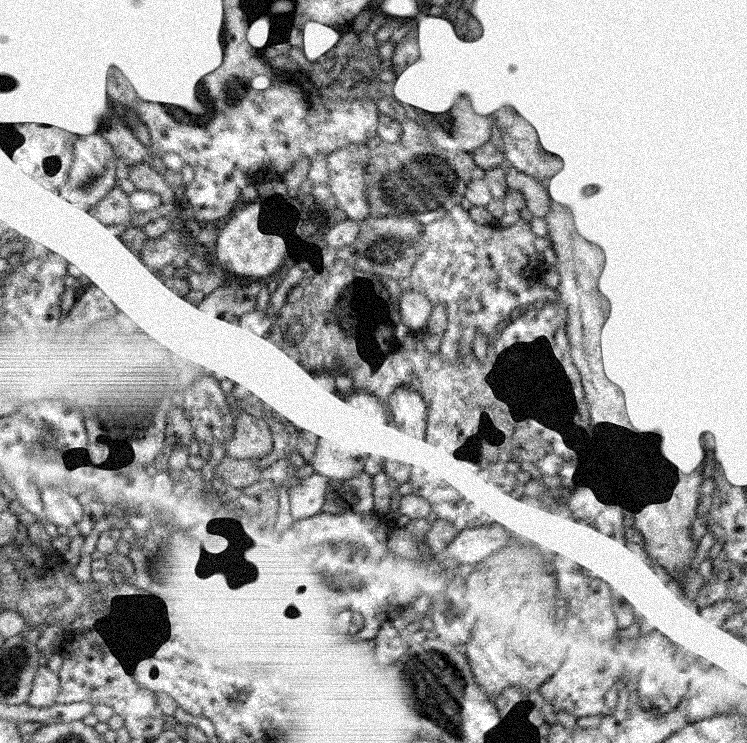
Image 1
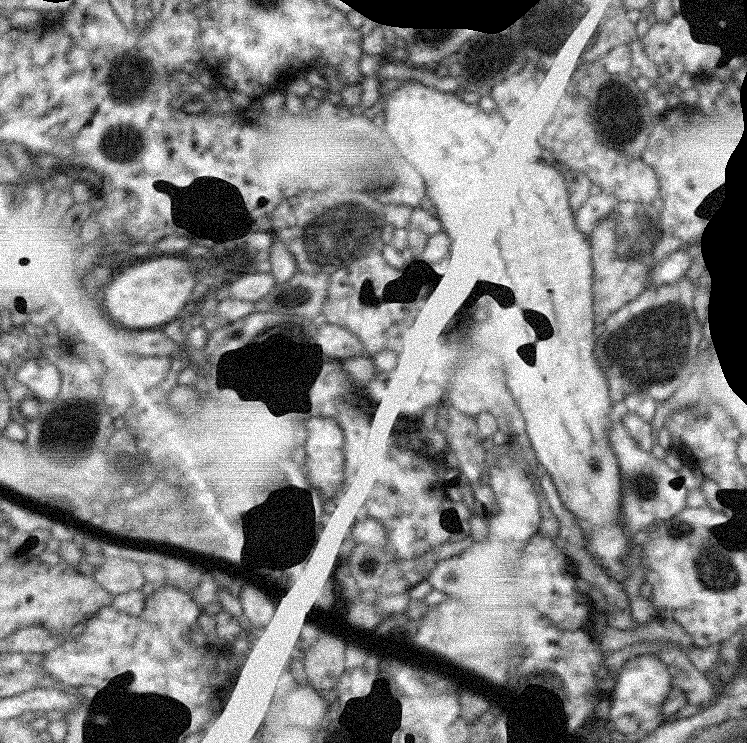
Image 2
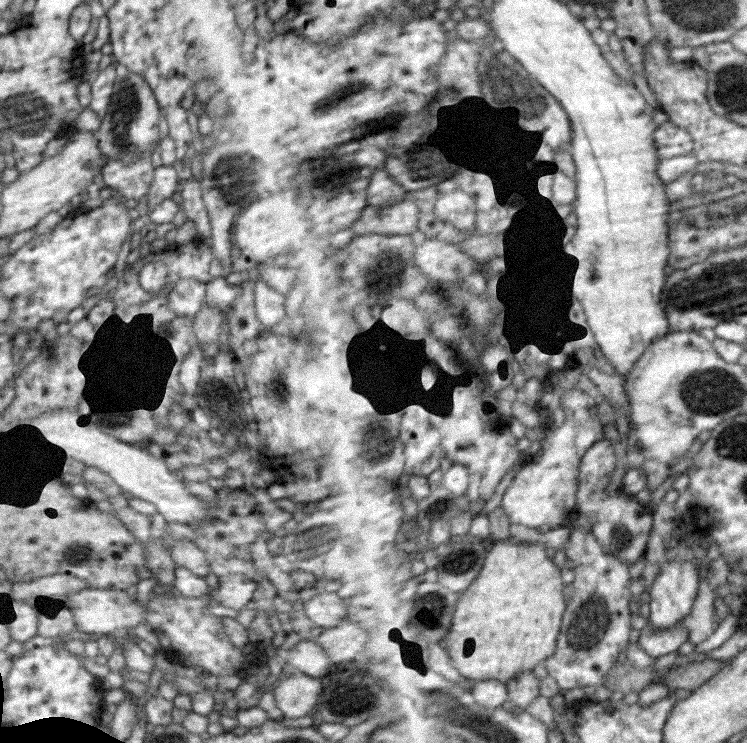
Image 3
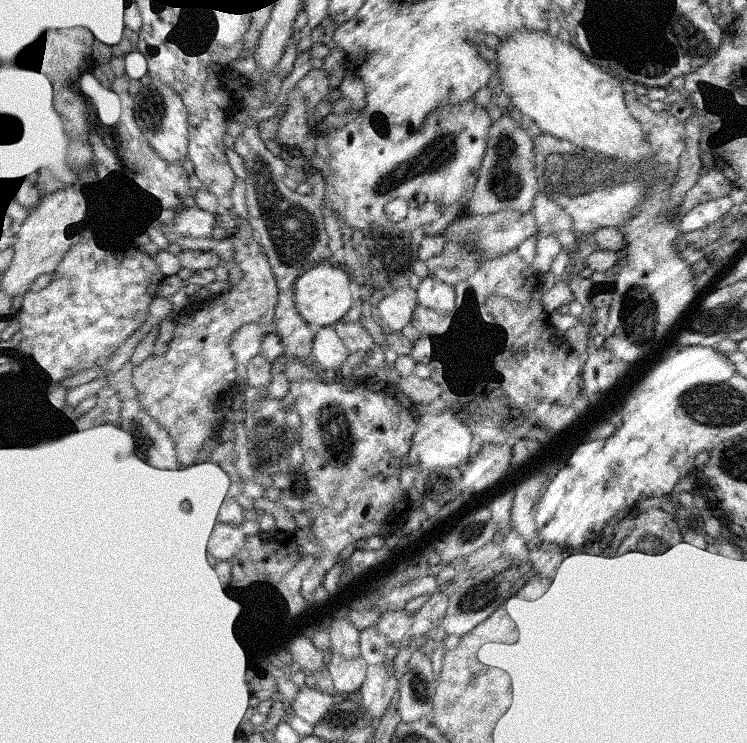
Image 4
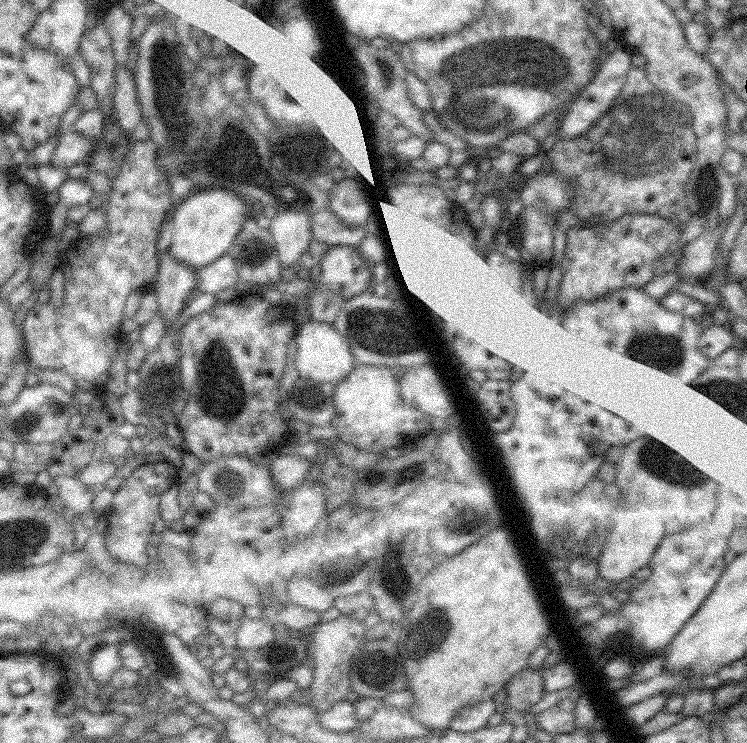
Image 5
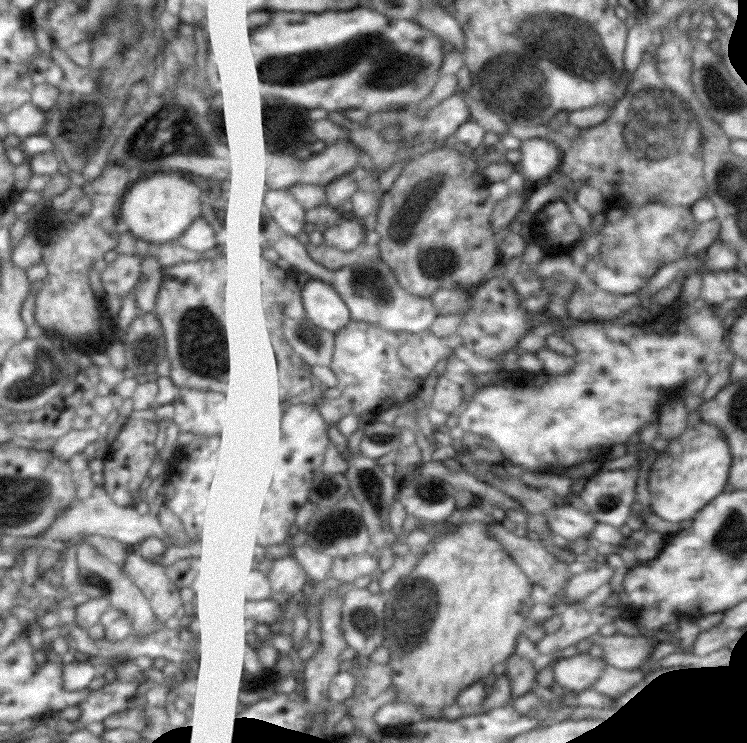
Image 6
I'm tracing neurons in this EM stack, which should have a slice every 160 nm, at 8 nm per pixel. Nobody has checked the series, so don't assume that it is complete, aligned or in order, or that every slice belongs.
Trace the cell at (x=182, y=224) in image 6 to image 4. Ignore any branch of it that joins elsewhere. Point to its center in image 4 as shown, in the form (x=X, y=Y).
(x=324, y=293)

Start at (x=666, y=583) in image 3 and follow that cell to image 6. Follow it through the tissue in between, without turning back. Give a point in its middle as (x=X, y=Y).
(x=695, y=470)

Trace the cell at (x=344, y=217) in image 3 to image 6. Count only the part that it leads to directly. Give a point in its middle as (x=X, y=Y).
(x=289, y=216)

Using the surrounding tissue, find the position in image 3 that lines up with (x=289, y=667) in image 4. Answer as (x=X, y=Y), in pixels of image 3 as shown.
(x=265, y=655)

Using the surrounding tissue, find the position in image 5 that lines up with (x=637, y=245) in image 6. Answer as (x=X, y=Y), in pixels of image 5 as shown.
(x=599, y=263)

